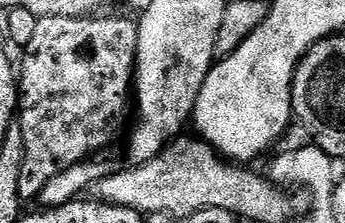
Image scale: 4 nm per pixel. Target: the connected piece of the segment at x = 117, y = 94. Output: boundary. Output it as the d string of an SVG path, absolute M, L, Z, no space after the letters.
M40 17L33 39L22 50L23 70L17 73L17 123L21 127L21 139L25 141L25 163L21 167L20 199L25 203L42 198L45 183L57 179L61 171L69 171L77 163L99 155L114 139L111 125L119 129L123 116L129 109L135 76L135 52L139 26L127 17L103 17L94 19L57 19Z

